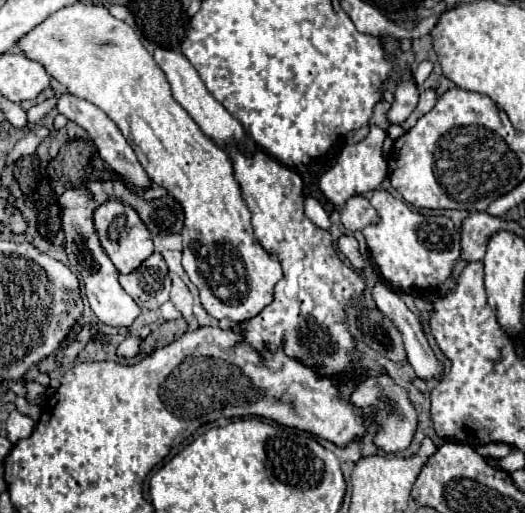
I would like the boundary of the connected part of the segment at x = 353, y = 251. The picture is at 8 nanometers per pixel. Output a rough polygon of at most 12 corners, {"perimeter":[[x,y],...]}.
{"perimeter":[[343,235],[337,241],[341,255],[355,267],[363,269],[367,261],[359,253],[357,239]]}

